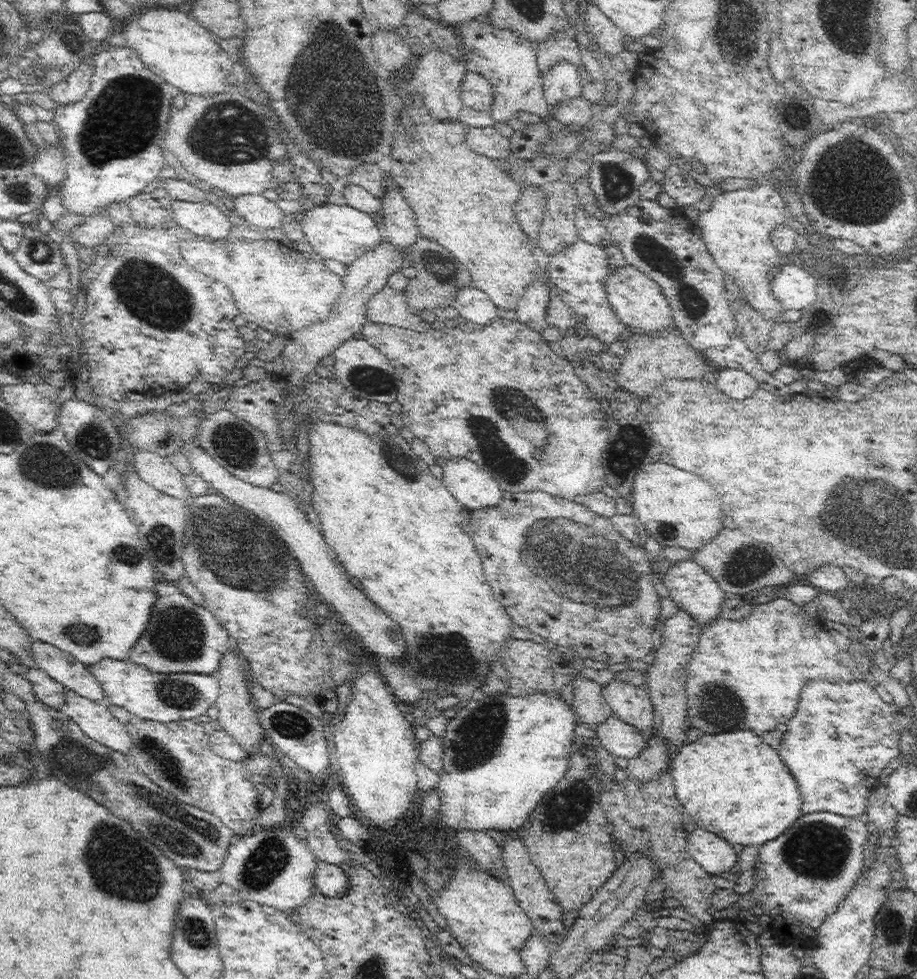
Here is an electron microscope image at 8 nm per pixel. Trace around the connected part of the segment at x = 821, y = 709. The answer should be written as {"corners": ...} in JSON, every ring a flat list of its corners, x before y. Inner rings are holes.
{"corners":[[866,676,852,683,812,682,806,686,798,704,798,712,790,720,788,736,780,748,782,758,798,778,803,794,803,812,828,811,854,818,864,813,870,792,880,788,882,770,900,754,900,726,895,720,894,708,880,699,874,690,874,683]]}

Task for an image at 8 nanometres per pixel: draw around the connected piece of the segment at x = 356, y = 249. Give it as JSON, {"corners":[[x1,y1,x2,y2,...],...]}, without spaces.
{"corners":[[319,204,304,214,300,223,304,232,303,241,310,244,318,256,344,264,352,262,384,239,383,231,376,226,369,213,348,205]]}

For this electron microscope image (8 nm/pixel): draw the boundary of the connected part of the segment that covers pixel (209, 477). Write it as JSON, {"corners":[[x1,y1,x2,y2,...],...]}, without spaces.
{"corners":[[193,439,183,448,183,452,189,457,193,470,199,473,204,481,210,483,214,489,220,491,222,496,233,504,239,505,244,510,255,512,264,523,270,524,277,535,287,542,289,549,299,558,301,569,311,584,312,591,321,602,325,602,336,613,336,618,348,624,353,633,360,636,362,645,369,653,381,654,381,656,400,656,404,652,404,640,398,628,398,623,390,619,382,609,350,584,344,573,344,567,338,560,334,549,328,546,319,527,306,519,300,511,296,511,296,503,284,492,274,492,271,488,257,488,246,482,232,477,220,464,217,464]]}

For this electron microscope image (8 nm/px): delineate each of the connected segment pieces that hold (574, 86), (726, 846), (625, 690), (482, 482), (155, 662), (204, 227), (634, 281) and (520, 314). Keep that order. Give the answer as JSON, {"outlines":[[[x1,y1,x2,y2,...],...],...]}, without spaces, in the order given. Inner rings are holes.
{"outlines":[[[558,62,556,66,541,76,542,97,546,101,548,112,554,110,564,100,581,94,583,81,576,70,575,65]],[[696,826,688,833,687,839,688,852,710,874,720,875,724,871,737,869,739,853,736,845,720,835]],[[613,680,604,686,603,695,614,716,639,731,651,728,651,700,643,686,634,687]],[[464,458,441,462,444,469,443,484,462,507,480,511,500,504,504,492,490,474,476,463]],[[158,582,158,596,150,630,142,634,128,660,153,673,215,673,222,657,233,650,226,629,207,608,196,606,168,582]],[[175,200,174,218,178,224,196,235,222,238,230,232,232,226,228,211,220,209,210,202,195,203]],[[626,265,614,274,609,274,605,285,606,301,610,312,618,321,628,326,633,334,642,334,650,339,662,338,675,328,673,310,658,284,651,282,642,272]],[[536,280,523,295,515,308,516,320,528,328,542,334,548,328,546,320,546,302,548,302,548,289]]]}

